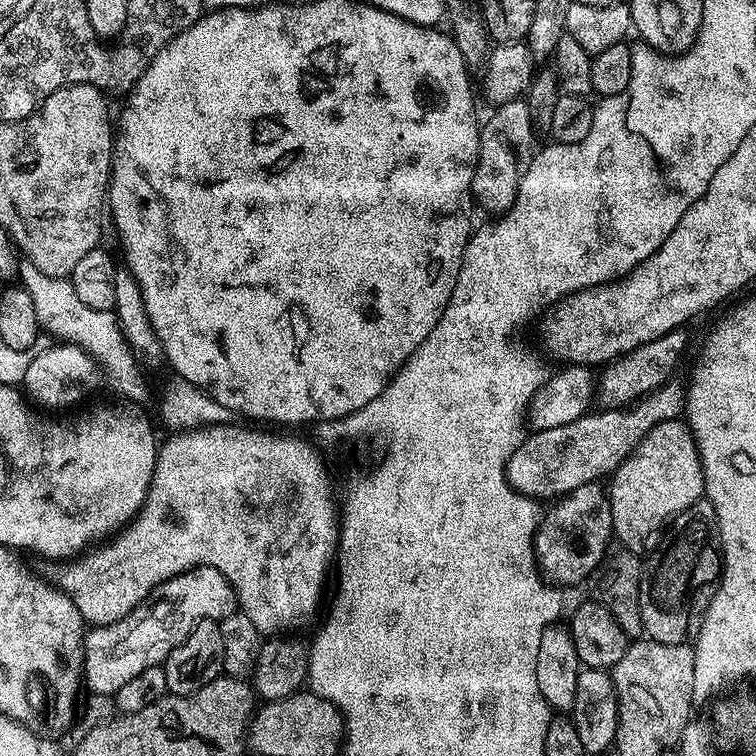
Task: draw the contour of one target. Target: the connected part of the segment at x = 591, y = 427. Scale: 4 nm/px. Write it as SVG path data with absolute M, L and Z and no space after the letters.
M669 380L647 396L641 396L631 406L608 406L612 408L605 412L592 410L566 426L533 431L508 460L508 483L524 496L540 502L552 502L578 490L578 486L594 484L601 478L611 477L618 465L636 449L638 442L642 442L642 438L654 430L654 426L677 419L685 411L686 388L678 380Z

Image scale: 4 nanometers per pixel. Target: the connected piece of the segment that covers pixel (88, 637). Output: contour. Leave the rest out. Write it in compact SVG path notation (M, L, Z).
M191 568L189 572L179 572L166 582L162 582L152 593L137 605L132 612L126 614L118 622L113 624L98 624L89 627L84 633L84 662L82 667L82 680L92 692L97 692L100 696L115 697L118 690L129 678L134 678L134 674L139 674L141 670L155 668L163 665L171 652L176 649L188 636L188 631L192 629L200 620L215 620L217 622L237 611L236 594L228 584L228 579L218 570L213 568Z

